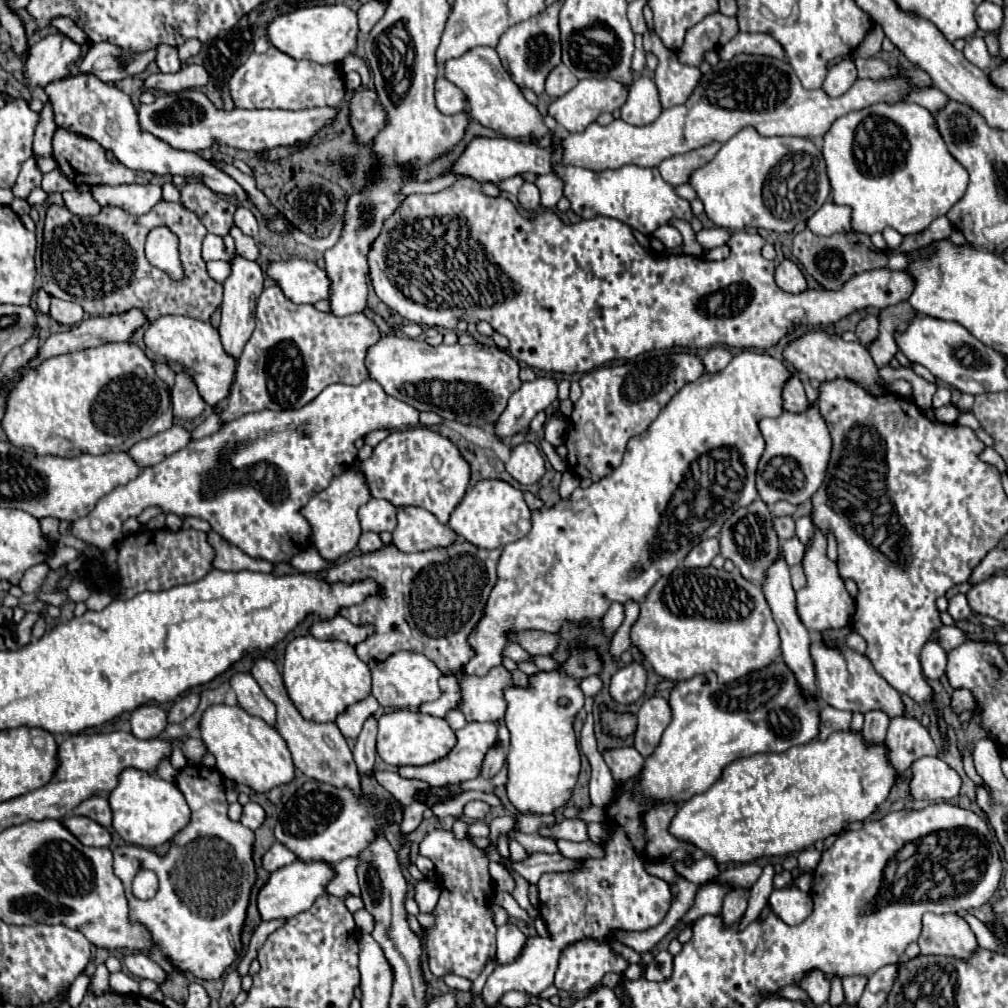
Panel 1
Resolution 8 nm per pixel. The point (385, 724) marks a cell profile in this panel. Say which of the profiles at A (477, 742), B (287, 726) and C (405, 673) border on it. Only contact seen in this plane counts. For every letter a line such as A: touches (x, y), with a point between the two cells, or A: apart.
A: touches (433, 762)
B: apart
C: touches (401, 709)

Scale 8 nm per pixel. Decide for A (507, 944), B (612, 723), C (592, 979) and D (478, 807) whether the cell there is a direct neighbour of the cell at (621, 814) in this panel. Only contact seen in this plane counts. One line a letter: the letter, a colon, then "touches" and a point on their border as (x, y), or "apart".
A: touches (516, 955)
B: apart
C: touches (572, 944)
D: apart

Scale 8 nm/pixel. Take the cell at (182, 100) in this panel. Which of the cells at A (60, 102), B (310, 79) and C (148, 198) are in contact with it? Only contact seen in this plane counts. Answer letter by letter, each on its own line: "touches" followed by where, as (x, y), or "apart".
A: touches (161, 138)
B: touches (285, 109)
C: apart

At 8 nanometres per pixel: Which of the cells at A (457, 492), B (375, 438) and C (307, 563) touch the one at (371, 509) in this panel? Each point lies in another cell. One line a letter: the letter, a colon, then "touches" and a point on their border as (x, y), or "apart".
A: touches (386, 500)
B: apart
C: apart

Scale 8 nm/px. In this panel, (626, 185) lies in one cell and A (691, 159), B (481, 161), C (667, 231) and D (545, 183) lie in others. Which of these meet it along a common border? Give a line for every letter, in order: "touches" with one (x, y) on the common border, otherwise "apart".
A: touches (663, 178)
B: touches (551, 156)
C: touches (658, 226)
D: touches (560, 180)

